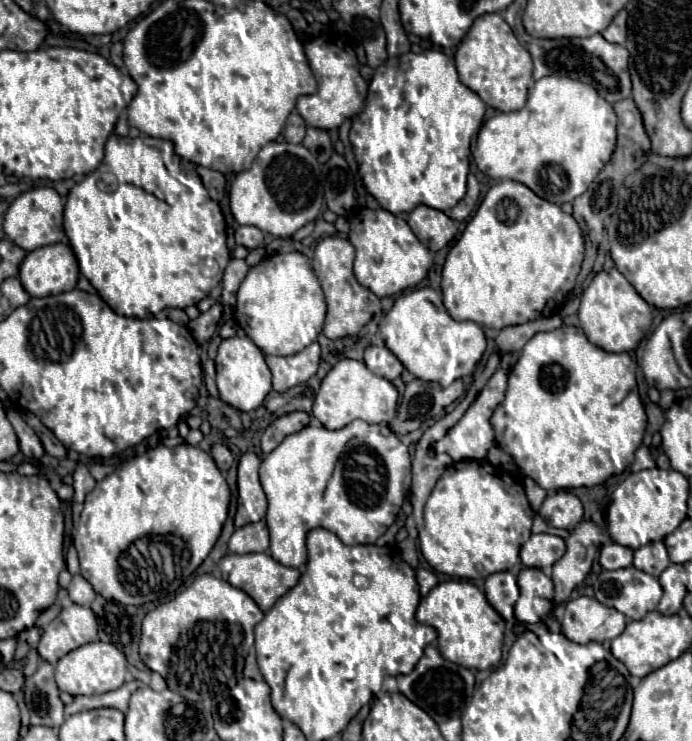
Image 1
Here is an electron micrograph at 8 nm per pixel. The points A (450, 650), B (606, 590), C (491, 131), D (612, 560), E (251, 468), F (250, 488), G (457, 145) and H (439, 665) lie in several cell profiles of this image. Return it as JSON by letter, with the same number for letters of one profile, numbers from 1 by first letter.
{"A":1,"B":2,"C":3,"D":4,"E":5,"F":5,"G":6,"H":7}

